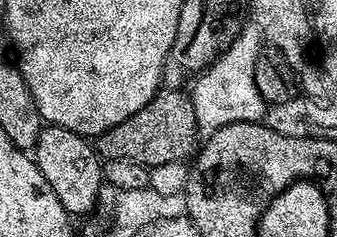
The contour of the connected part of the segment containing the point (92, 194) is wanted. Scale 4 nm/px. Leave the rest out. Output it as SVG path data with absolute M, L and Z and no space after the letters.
M45 125L36 141L34 161L69 215L88 214L95 208L100 198L100 186L105 185L104 171L101 157L85 135L75 134L61 126Z

